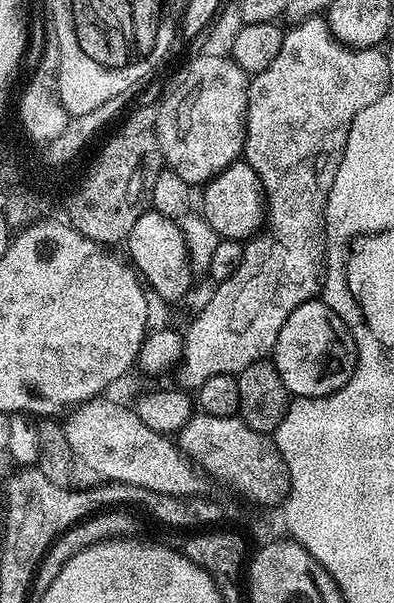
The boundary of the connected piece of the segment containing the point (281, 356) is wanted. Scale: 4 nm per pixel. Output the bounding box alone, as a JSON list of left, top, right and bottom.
[272,297,358,399]

